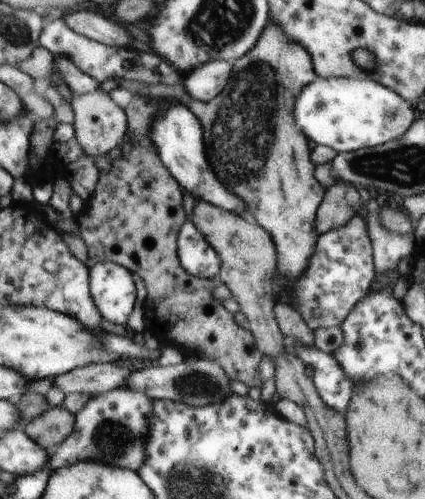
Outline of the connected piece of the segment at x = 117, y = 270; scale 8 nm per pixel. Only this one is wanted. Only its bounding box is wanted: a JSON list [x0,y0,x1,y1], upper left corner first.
[90,261,136,324]

